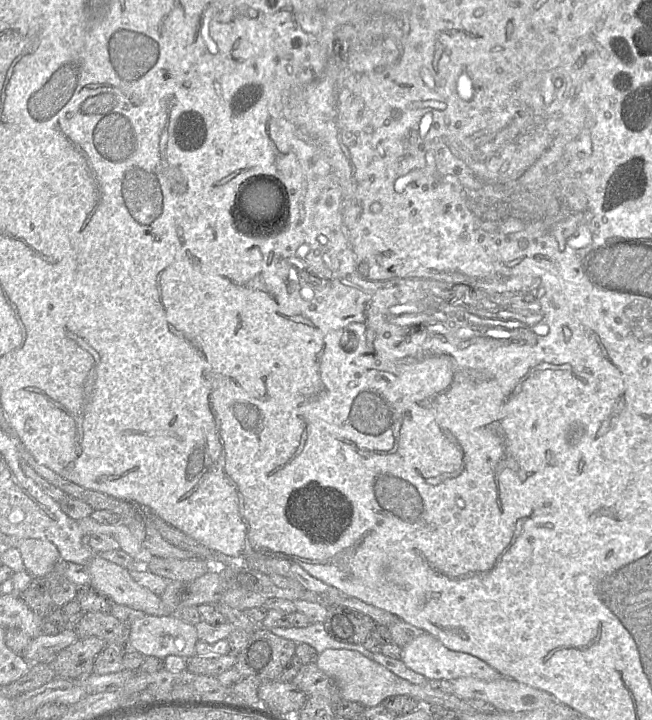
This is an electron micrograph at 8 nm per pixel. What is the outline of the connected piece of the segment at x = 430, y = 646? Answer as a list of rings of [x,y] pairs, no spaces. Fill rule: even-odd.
[[[423,633],[402,647],[401,660],[409,669],[423,675],[426,680],[453,681],[460,677],[474,677],[492,681],[502,677],[497,670],[483,660],[468,653],[450,650],[428,633]]]

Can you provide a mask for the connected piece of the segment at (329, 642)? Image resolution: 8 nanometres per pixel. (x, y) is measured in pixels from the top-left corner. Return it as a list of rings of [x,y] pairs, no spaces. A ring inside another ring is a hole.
[[[311,623],[304,628],[269,628],[269,630],[282,638],[294,641],[296,644],[309,644],[320,654],[327,649],[345,649],[357,651],[368,659],[373,660],[371,653],[361,644],[340,643],[334,640],[326,631],[324,623]]]

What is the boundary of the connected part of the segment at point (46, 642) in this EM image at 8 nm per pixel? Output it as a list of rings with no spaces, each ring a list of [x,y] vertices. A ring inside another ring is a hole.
[[[73,627],[54,635],[39,634],[30,639],[21,655],[30,663],[50,664],[61,650],[73,644],[77,639],[78,635]]]

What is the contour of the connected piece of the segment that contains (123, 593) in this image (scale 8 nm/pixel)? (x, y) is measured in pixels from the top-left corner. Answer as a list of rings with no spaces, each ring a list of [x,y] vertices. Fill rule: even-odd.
[[[95,554],[86,564],[91,586],[105,594],[114,603],[140,610],[146,615],[170,615],[160,596],[137,583],[129,571]]]

